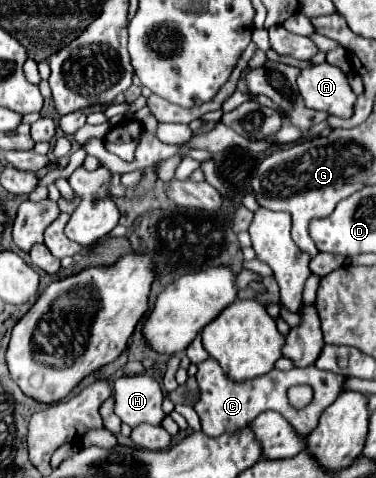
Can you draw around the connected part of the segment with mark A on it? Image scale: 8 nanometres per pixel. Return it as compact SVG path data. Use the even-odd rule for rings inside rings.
M329 63L311 65L301 71L297 79L305 105L317 111L325 111L333 117L349 119L355 111L357 95L353 93L347 75Z

